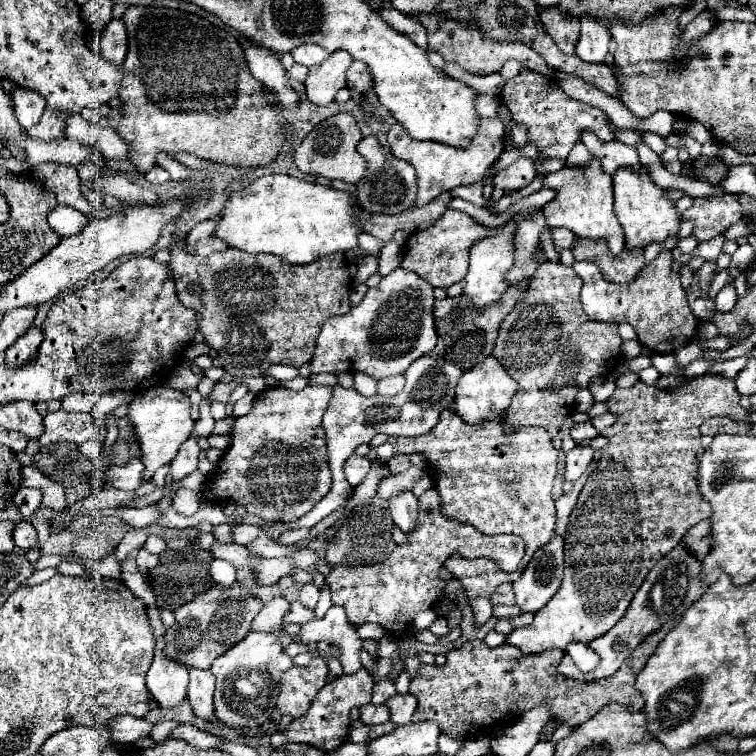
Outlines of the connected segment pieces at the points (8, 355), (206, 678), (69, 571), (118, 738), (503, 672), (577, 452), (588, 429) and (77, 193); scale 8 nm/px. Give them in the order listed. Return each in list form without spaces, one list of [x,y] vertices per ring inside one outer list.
[[[31,326],[31,330],[27,330],[21,338],[17,338],[17,342],[13,346],[9,346],[9,350],[5,352],[5,360],[9,366],[23,366],[35,352],[37,346],[41,344],[43,334],[37,326]]]
[[[189,668],[189,688],[187,696],[193,706],[193,712],[199,718],[213,720],[215,710],[213,710],[213,690],[215,690],[215,678],[211,670],[197,670]]]
[[[61,562],[57,566],[60,574],[69,575],[69,576],[82,576],[84,574],[84,568],[74,562]]]
[[[123,714],[109,724],[109,730],[111,730],[111,738],[117,744],[125,744],[125,742],[139,742],[143,738],[149,738],[153,726],[155,726],[153,722]]]
[[[679,620],[667,622],[661,626],[661,630],[649,634],[649,638],[637,646],[637,650],[621,664],[613,676],[591,682],[581,682],[557,674],[556,666],[565,655],[561,649],[545,650],[541,654],[521,654],[521,650],[509,644],[489,648],[481,640],[465,642],[461,648],[447,652],[445,666],[421,664],[409,686],[409,692],[417,698],[413,720],[435,720],[443,734],[463,738],[467,736],[467,730],[495,730],[511,720],[507,718],[511,712],[527,712],[541,702],[549,702],[553,718],[569,726],[585,724],[609,702],[623,704],[627,710],[643,710],[645,700],[641,692],[635,690],[635,678],[649,656],[655,652],[657,644],[677,622]]]
[[[575,446],[567,456],[565,456],[565,478],[567,480],[577,480],[585,470],[587,466],[593,462],[593,456],[595,456],[595,448],[591,446]]]
[[[583,422],[583,424],[575,424],[569,434],[579,444],[579,442],[585,442],[585,440],[593,440],[599,432],[595,430],[595,426],[591,422]]]
[[[52,163],[41,164],[37,168],[31,168],[31,172],[51,190],[57,192],[57,200],[63,206],[77,208],[81,214],[91,216],[93,206],[85,200],[79,184],[77,170],[71,166],[53,166]]]

